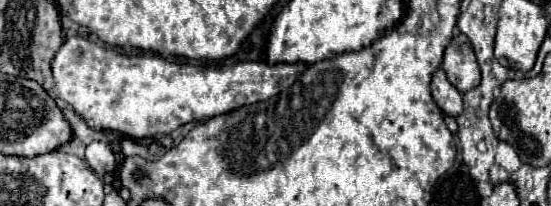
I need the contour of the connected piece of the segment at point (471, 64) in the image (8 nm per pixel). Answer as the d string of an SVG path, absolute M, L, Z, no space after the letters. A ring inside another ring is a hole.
M457 33L447 45L441 67L447 73L449 83L459 93L467 93L481 83L481 71L479 71L471 41L463 33Z

